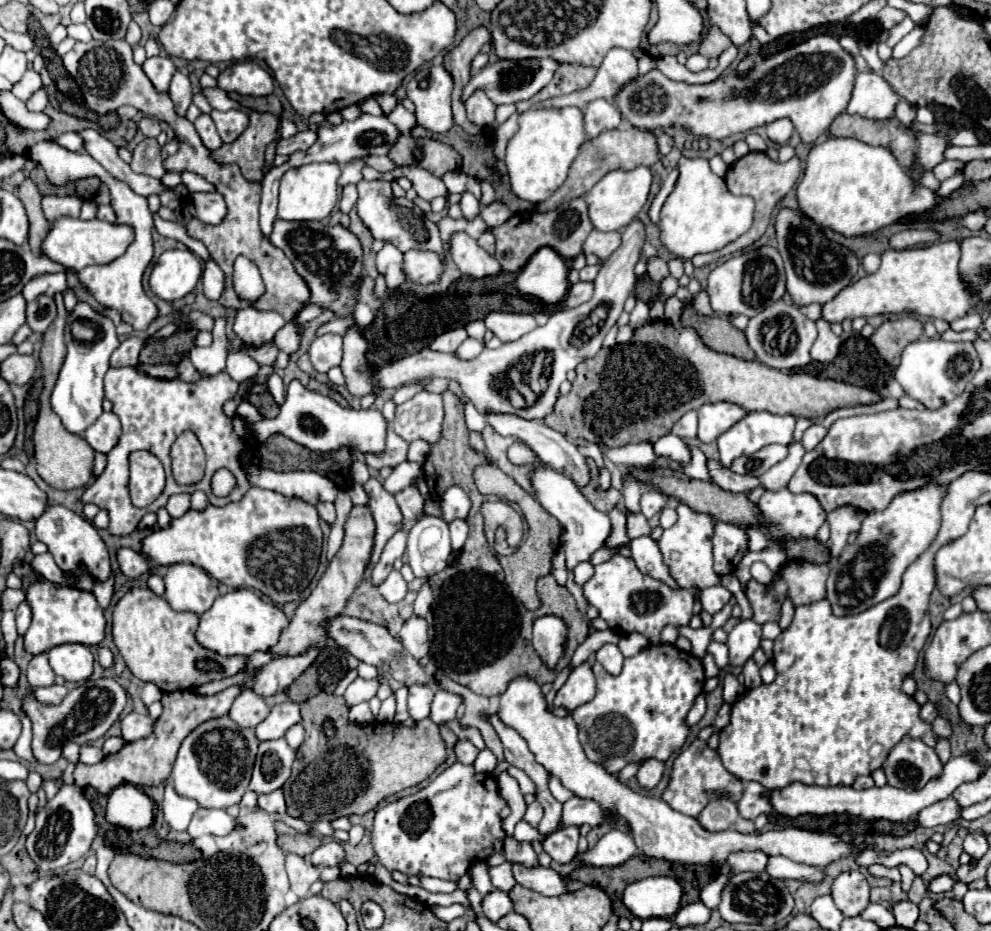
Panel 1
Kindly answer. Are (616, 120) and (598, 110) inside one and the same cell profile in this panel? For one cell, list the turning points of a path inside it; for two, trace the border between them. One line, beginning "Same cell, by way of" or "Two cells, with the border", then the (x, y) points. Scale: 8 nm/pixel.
Same cell, by way of (607, 115)

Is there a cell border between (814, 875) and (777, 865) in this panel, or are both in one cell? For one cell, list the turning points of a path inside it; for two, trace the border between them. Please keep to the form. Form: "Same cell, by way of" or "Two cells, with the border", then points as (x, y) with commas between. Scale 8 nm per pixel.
Same cell, by way of (796, 871)

